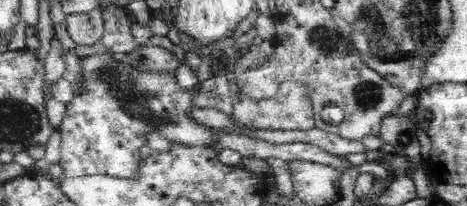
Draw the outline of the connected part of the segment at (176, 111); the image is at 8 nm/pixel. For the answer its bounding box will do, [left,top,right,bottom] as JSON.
[58,54,393,181]

